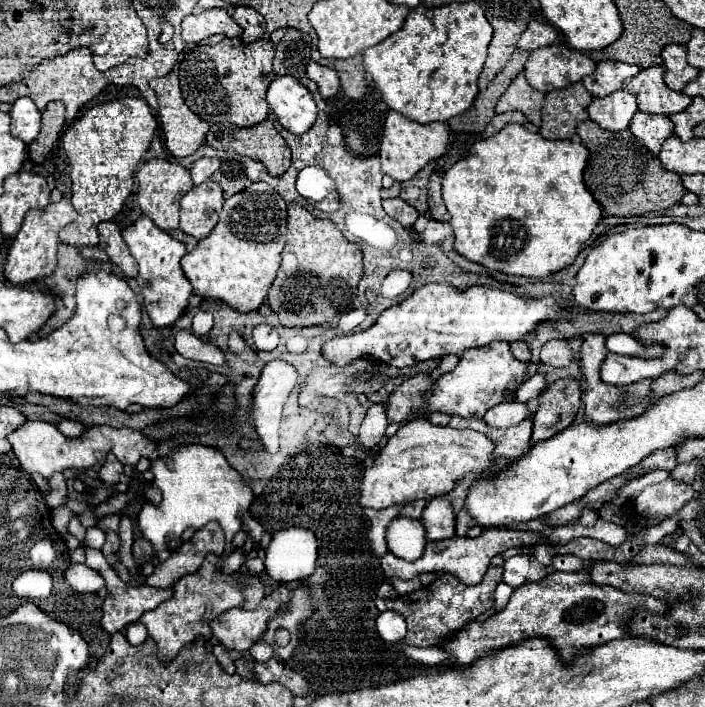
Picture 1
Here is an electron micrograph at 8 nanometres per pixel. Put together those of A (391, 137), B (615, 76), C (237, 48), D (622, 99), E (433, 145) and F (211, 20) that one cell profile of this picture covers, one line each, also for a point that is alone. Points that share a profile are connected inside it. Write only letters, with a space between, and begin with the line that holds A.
A E
B
C
D
F

